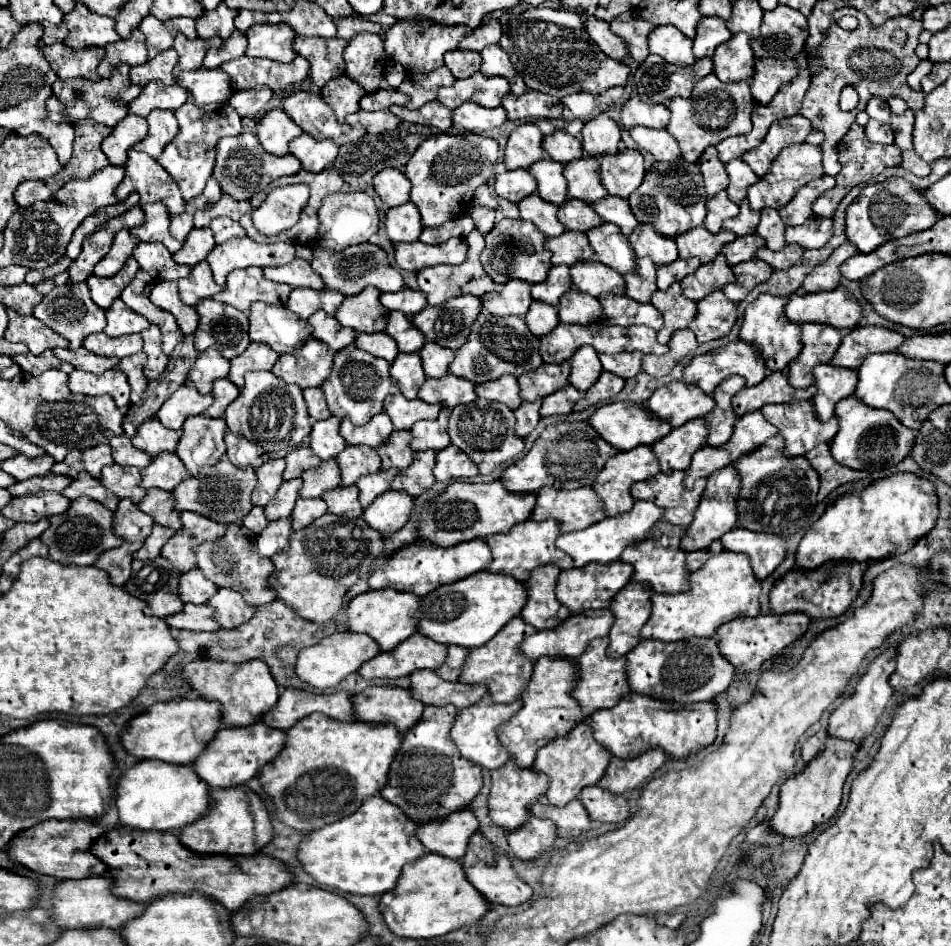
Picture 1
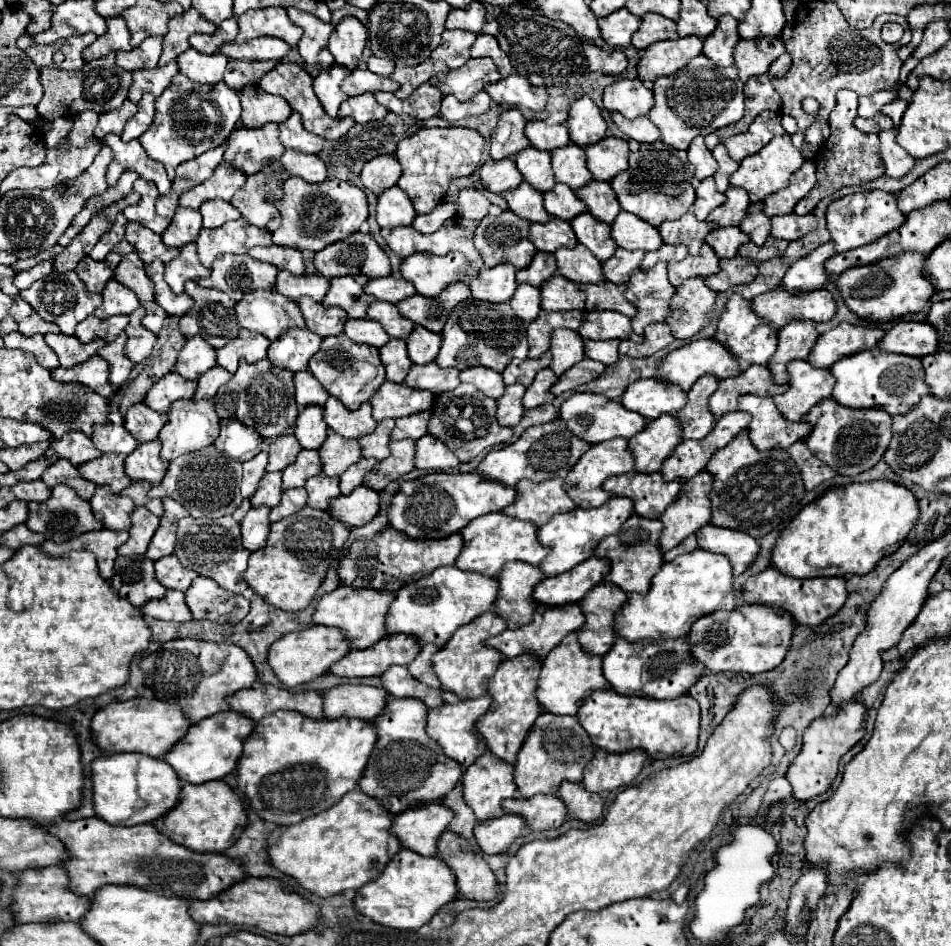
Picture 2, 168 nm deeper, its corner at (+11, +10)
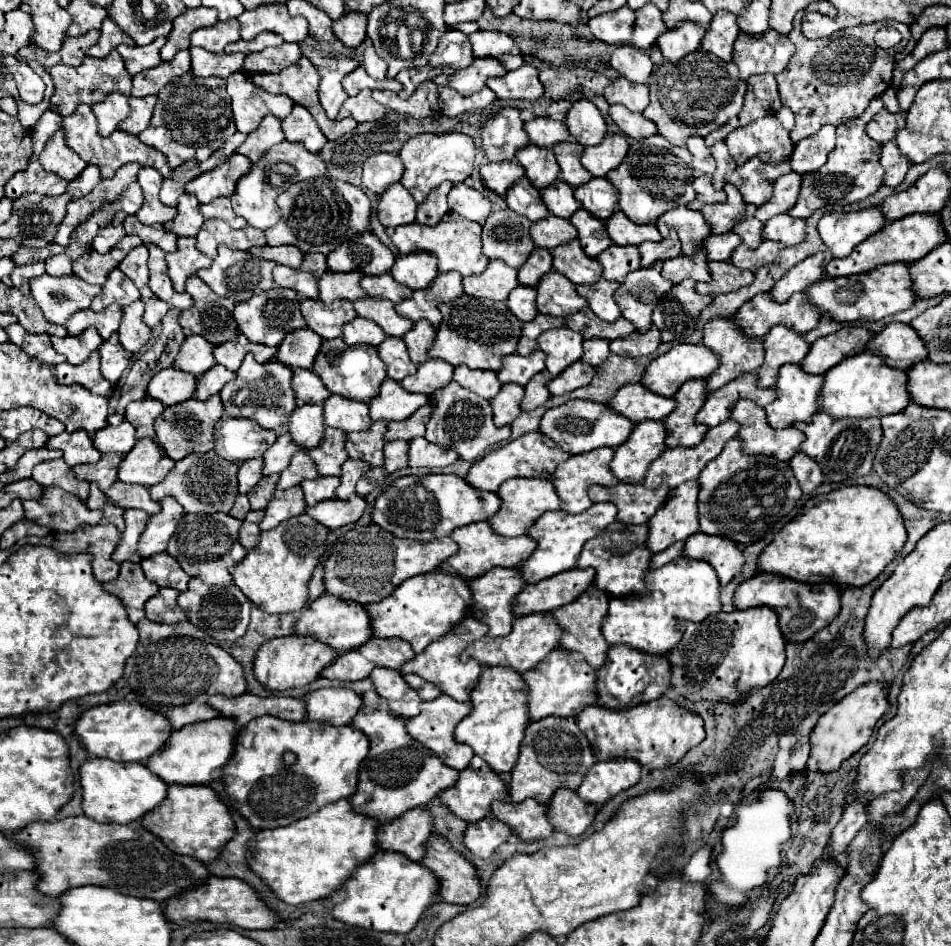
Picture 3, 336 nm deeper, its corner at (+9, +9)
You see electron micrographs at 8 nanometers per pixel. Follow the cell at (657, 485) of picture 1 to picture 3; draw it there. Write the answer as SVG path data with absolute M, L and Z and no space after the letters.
M617 484L613 488L591 486L587 490L593 502L613 502L617 506L617 522L647 524L649 518L665 502L669 488L645 488L643 484Z

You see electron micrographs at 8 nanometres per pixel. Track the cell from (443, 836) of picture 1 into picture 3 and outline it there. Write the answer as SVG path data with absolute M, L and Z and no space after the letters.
M413 808L377 828L379 850L399 852L413 862L423 858L423 842L433 832L433 816L427 808Z

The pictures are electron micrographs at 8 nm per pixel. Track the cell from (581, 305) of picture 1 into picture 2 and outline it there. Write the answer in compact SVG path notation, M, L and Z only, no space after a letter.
M555 275L541 285L541 307L545 311L585 309L585 293L569 279Z

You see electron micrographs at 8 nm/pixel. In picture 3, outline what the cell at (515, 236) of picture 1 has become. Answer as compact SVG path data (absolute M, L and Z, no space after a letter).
M505 208L489 214L483 226L483 254L489 260L503 260L513 268L525 264L535 244L529 236L531 220Z

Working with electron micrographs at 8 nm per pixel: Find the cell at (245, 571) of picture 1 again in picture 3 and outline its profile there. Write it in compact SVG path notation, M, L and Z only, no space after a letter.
M217 512L217 514L185 514L179 522L179 528L169 540L167 552L175 556L175 560L181 564L181 568L193 576L201 578L205 584L229 584L231 574L229 568L235 566L247 550L237 542L239 532L239 520L235 520L229 514Z

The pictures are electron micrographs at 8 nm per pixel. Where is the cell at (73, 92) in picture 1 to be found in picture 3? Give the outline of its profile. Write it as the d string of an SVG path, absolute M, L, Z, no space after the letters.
M111 52L107 58L87 56L83 60L83 64L77 66L77 68L57 64L57 66L49 68L49 74L55 82L55 92L51 96L51 110L55 110L61 116L73 114L79 104L91 106L91 104L103 100L103 96L107 96L113 90L119 90L121 94L131 96L131 76L125 70L125 64L123 64L123 58L119 56L119 52Z

